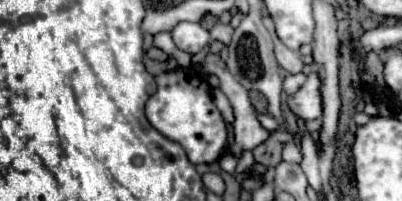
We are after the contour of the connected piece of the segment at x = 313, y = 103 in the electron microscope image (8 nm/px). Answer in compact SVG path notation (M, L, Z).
M313 71L313 73L309 73L307 81L301 85L299 91L287 97L287 105L297 119L311 121L311 119L321 117L323 107L321 107L321 91L319 89L321 89L321 81L319 81L317 73Z

